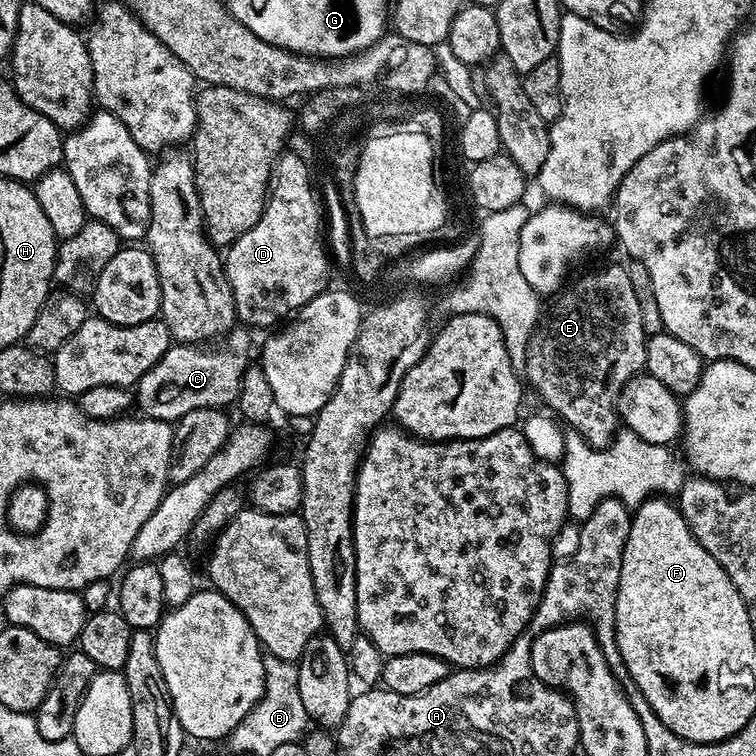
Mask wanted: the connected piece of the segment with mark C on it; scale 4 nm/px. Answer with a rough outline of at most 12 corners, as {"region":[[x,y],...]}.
{"region":[[251,332],[173,343],[134,386],[139,415],[175,422],[235,405]]}

